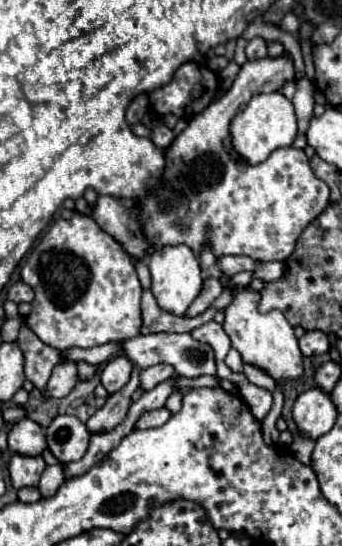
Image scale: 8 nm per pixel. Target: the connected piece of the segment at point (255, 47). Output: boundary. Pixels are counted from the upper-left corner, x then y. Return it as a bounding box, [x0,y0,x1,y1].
[246,37,266,59]

